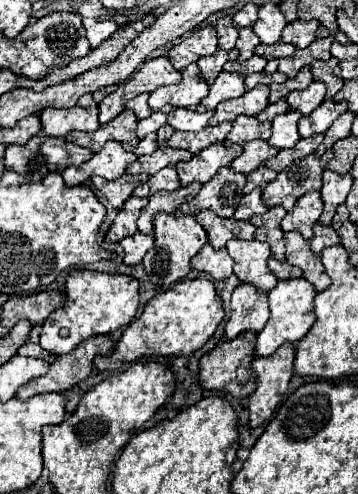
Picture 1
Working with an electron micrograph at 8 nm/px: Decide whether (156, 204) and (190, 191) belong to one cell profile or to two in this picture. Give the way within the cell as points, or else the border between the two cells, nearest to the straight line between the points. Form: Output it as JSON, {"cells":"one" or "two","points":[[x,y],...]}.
{"cells":"one","points":[[173,196]]}

